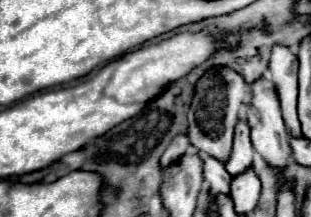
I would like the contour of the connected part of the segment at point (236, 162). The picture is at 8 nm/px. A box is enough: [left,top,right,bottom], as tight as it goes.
[225,120,253,176]

